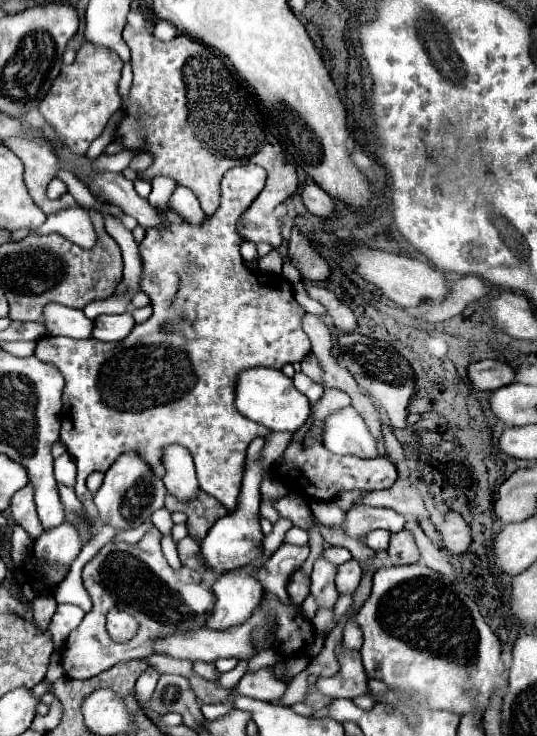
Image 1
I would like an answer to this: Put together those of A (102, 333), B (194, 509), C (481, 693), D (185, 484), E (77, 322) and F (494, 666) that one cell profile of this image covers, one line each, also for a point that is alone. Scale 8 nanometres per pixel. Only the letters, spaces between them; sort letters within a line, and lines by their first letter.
A
B
C F
D
E

